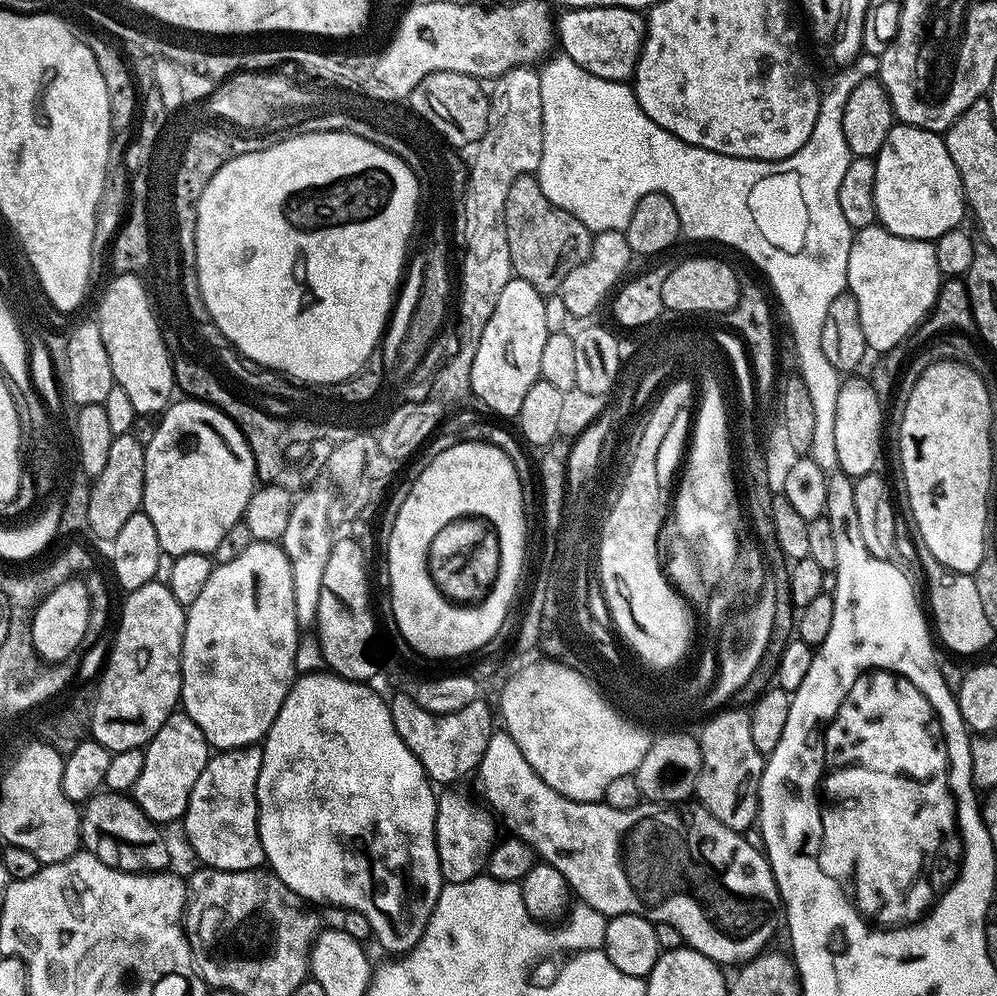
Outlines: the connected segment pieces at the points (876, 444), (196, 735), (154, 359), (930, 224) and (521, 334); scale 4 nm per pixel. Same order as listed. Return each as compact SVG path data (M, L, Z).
M860 374L841 379L838 400L834 410L834 457L839 471L853 478L864 476L877 467L880 460L880 435L884 432L882 397L873 390L871 383Z
M177 710L166 722L162 722L162 730L154 734L154 738L143 749L144 765L138 782L130 793L137 806L157 825L165 826L171 820L179 821L186 809L190 790L194 790L194 782L198 782L198 774L208 765L210 745L208 739L198 730L188 713Z
M116 274L112 278L100 296L94 319L100 327L100 340L106 346L106 358L110 358L113 381L126 390L137 414L163 413L173 399L174 381L171 358L156 321L153 297L138 276Z
M893 123L882 150L874 159L876 219L887 232L911 240L934 242L952 228L961 227L960 218L966 214L964 187L941 133Z
M513 278L502 286L498 302L494 302L494 314L482 330L482 342L478 342L478 354L474 354L474 366L470 370L471 395L477 396L486 407L500 416L515 418L522 410L522 402L530 386L540 379L542 350L548 337L546 328L545 297L530 282Z

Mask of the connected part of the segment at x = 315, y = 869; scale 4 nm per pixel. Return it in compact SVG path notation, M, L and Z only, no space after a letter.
M330 672L325 673L301 675L293 683L278 712L278 717L271 724L262 742L264 753L262 770L258 774L256 787L256 807L264 858L267 867L304 902L317 900L317 903L324 904L326 898L338 898L338 896L346 900L348 894L354 892L346 892L340 886L336 886L340 884L338 878L342 876L332 876L334 874L332 868L342 864L342 860L336 858L334 854L338 854L340 844L350 834L356 836L358 832L364 832L362 828L370 830L372 824L380 824L380 832L384 832L384 842L394 840L392 850L396 850L396 844L398 844L398 852L406 850L408 844L408 850L412 852L416 884L420 890L424 890L422 894L418 894L418 902L416 902L414 938L412 936L408 938L408 934L396 936L388 920L372 906L372 902L356 902L356 900L348 900L348 902L364 910L367 921L372 927L375 943L380 943L388 954L403 954L420 940L428 925L430 914L438 902L438 894L446 883L444 875L440 873L436 849L438 796L435 791L432 793L434 784L425 774L424 767L418 762L418 758L414 758L406 742L402 742L401 736L395 730L391 707L385 697L372 696L374 688L367 683L342 679Z

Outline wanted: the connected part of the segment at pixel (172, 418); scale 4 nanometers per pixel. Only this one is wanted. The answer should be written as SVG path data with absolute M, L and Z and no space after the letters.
M184 398L181 401L181 404L173 403L159 417L156 429L154 430L154 438L151 439L149 445L144 446L146 466L144 467L144 503L142 505L142 511L148 515L150 522L154 522L154 530L158 534L161 553L168 555L169 552L169 557L172 558L181 556L182 554L194 554L195 552L215 553L222 534L226 534L226 530L230 530L230 526L234 526L234 522L243 520L246 506L250 502L252 493L258 484L256 463L252 458L252 451L242 434L242 430L238 430L236 423L226 414L222 414L218 409L212 407L212 405L203 404L200 400Z

